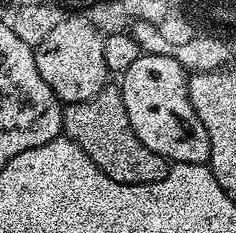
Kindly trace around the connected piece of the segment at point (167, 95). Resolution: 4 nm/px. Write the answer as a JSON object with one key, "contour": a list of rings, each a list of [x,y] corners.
{"contour":[[[142,52],[139,56],[139,60],[135,60],[135,64],[131,64],[131,68],[127,68],[127,72],[120,75],[119,89],[123,96],[123,108],[127,108],[127,120],[131,120],[131,128],[135,128],[135,136],[139,136],[139,140],[143,140],[143,144],[147,144],[147,148],[151,148],[151,152],[155,152],[159,156],[168,158],[170,163],[186,162],[187,164],[205,164],[208,163],[209,160],[211,140],[207,140],[207,128],[203,128],[203,120],[199,120],[199,116],[191,104],[189,79],[190,75],[184,67],[179,64],[178,60],[173,58],[172,54],[146,54]]]}

